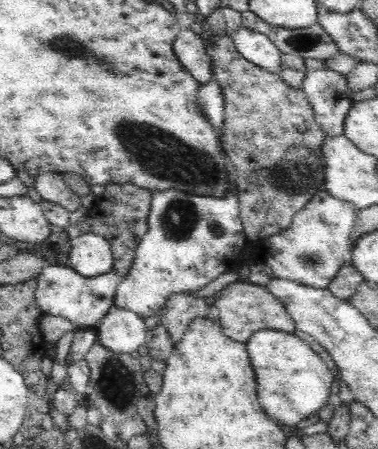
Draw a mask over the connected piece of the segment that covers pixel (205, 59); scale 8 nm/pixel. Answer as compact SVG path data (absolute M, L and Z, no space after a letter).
M182 29L174 41L174 52L183 67L201 84L213 77L213 64L203 38L191 29Z

